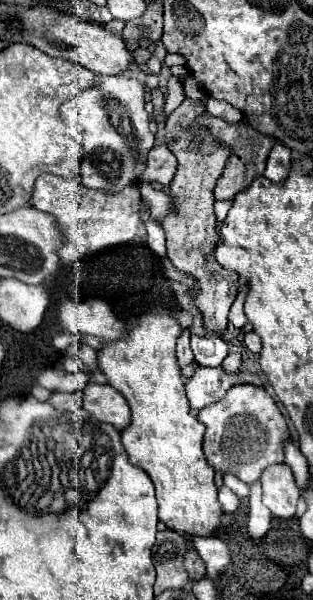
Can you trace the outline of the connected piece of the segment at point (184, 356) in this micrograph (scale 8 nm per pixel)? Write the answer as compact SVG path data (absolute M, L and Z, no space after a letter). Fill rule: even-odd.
M184 330L184 334L182 334L180 340L178 340L176 356L178 356L180 366L188 366L188 364L194 362L194 354L192 354L192 350L190 350L190 332L188 332L188 330Z

